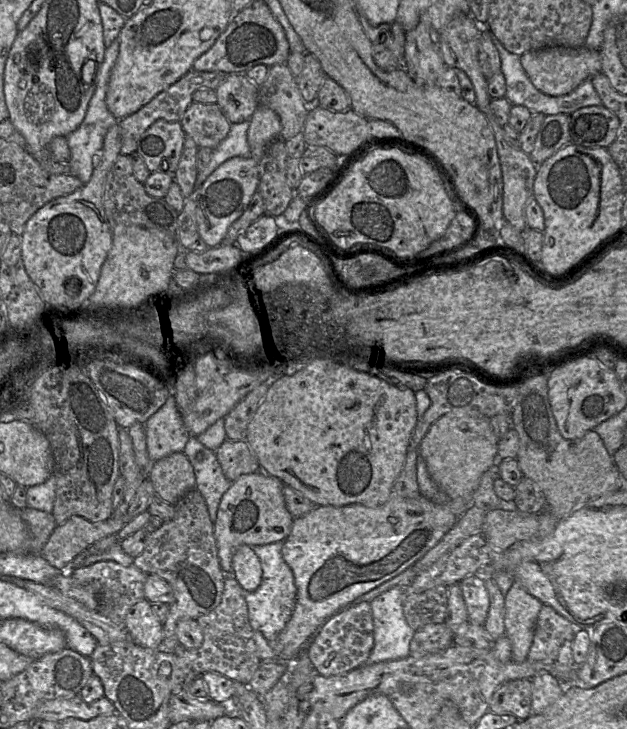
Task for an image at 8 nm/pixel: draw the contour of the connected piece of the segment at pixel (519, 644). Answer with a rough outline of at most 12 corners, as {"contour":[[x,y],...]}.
{"contour":[[514,580],[504,595],[512,660],[528,659],[542,603]]}

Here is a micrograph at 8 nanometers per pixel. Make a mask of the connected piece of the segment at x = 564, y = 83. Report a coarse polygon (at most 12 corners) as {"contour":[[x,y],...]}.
{"contour":[[549,47],[520,62],[549,96],[602,72],[598,50]]}

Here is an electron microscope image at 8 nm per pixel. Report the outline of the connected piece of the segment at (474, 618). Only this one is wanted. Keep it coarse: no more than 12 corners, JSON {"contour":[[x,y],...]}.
{"contour":[[476,574],[460,582],[470,622],[484,625],[489,596]]}

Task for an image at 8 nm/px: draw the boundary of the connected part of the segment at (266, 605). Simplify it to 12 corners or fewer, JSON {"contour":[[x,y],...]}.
{"contour":[[283,542],[251,547],[262,582],[244,591],[254,631],[273,641],[295,606]]}

